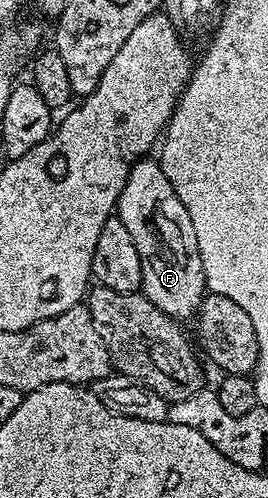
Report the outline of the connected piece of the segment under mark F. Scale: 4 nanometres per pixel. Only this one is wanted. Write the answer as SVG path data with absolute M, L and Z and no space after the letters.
M143 158L134 161L130 169L130 177L126 180L124 190L118 199L116 215L120 222L124 222L128 234L132 234L132 242L136 242L136 250L141 254L140 266L142 267L143 296L147 296L154 305L164 314L179 322L186 322L186 319L197 313L198 307L202 304L203 296L207 295L208 289L204 278L204 266L200 258L200 246L196 238L196 230L192 230L192 218L188 218L188 210L184 202L172 190L172 182L168 182L168 174L164 174L161 163L157 159Z

